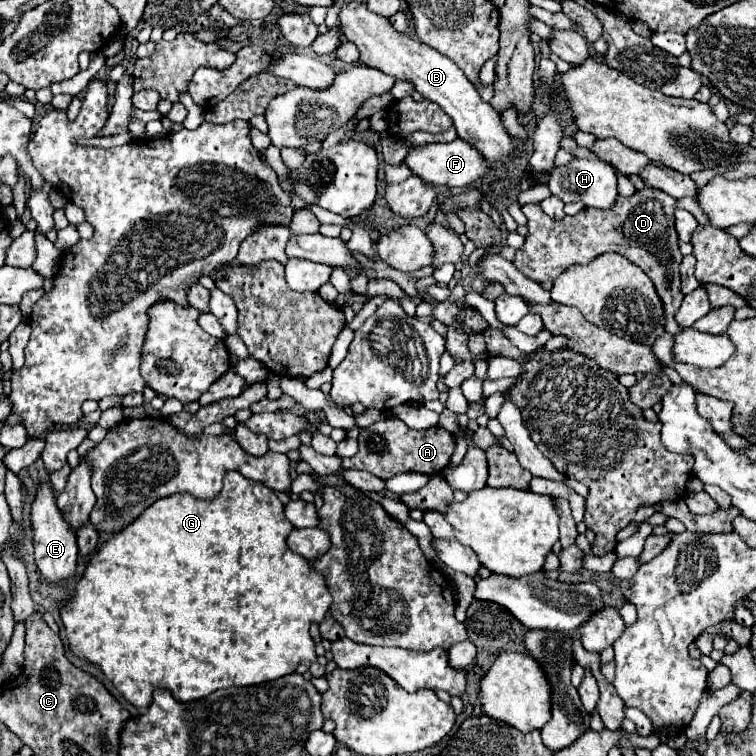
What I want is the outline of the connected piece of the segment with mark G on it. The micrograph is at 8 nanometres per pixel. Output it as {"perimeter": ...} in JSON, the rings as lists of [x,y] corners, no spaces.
{"perimeter":[[[229,471],[225,475],[221,493],[211,501],[195,499],[189,493],[177,493],[161,501],[155,501],[133,523],[123,527],[119,533],[111,535],[111,539],[105,541],[97,549],[97,553],[89,559],[83,577],[75,585],[75,593],[69,597],[69,601],[61,605],[59,609],[61,621],[65,625],[71,653],[79,657],[81,661],[87,661],[99,667],[105,673],[105,677],[119,689],[119,693],[137,709],[149,707],[149,697],[153,689],[157,687],[171,691],[171,695],[179,703],[187,703],[187,701],[203,699],[223,687],[259,685],[259,683],[267,683],[267,681],[291,675],[295,667],[299,665],[299,661],[317,659],[313,639],[309,635],[309,627],[311,627],[311,621],[321,623],[331,605],[331,595],[327,591],[325,579],[321,579],[319,573],[313,573],[313,569],[309,569],[309,561],[303,561],[303,557],[297,557],[285,545],[285,537],[289,535],[291,529],[293,527],[289,525],[289,521],[285,521],[283,503],[277,499],[277,495],[269,487],[259,485],[257,481],[249,481],[241,477],[241,473],[237,471]]]}

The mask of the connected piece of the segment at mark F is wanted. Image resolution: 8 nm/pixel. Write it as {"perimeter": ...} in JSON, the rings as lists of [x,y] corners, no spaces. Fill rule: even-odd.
{"perimeter":[[[455,139],[453,143],[427,143],[413,147],[407,157],[405,165],[411,169],[413,175],[423,179],[429,185],[447,185],[447,187],[467,187],[477,179],[483,179],[485,173],[489,171],[485,159],[477,149],[473,149],[469,143]]]}

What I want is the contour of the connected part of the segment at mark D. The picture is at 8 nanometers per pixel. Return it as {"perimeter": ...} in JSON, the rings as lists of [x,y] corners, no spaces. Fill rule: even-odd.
{"perimeter":[[[647,187],[635,191],[631,197],[617,197],[613,207],[609,209],[589,207],[573,217],[565,215],[563,219],[551,219],[543,213],[539,205],[523,205],[521,211],[527,217],[527,235],[525,245],[517,249],[513,265],[517,265],[517,269],[521,269],[521,273],[525,273],[529,279],[545,283],[557,279],[557,275],[563,273],[569,265],[585,265],[597,255],[609,251],[619,253],[627,261],[641,267],[653,281],[665,311],[665,331],[673,335],[679,329],[675,321],[675,311],[683,301],[683,293],[679,289],[679,265],[683,255],[679,251],[677,231],[673,229],[675,203],[677,199],[673,199],[671,195]]]}

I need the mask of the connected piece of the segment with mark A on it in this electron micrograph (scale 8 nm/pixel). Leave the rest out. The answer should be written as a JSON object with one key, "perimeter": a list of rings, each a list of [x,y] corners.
{"perimeter":[[[397,417],[381,419],[369,427],[361,429],[357,441],[359,441],[357,455],[351,459],[343,459],[343,467],[345,469],[363,469],[363,471],[377,475],[379,479],[389,479],[393,475],[407,473],[407,471],[415,471],[415,473],[423,473],[423,475],[437,475],[449,465],[449,459],[455,451],[455,437],[451,433],[447,433],[445,429],[431,427],[425,431],[417,431],[417,429],[407,427]]]}

